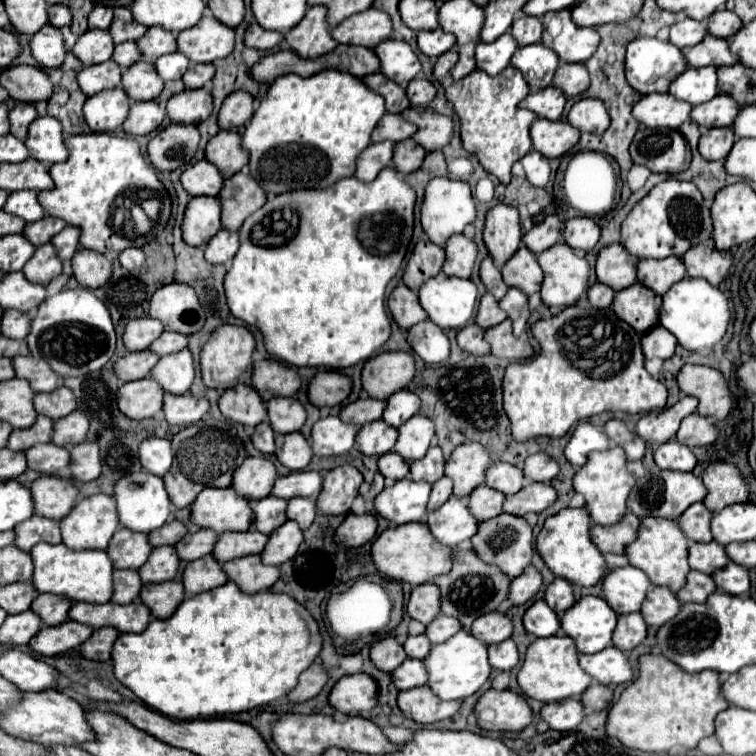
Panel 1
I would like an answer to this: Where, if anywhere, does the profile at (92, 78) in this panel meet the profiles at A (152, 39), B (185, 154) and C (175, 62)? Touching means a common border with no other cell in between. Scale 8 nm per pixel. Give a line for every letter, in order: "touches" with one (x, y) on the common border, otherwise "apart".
A: apart
B: apart
C: apart

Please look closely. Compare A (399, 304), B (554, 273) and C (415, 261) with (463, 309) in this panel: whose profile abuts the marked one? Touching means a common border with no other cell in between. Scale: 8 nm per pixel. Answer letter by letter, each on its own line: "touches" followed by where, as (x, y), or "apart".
A: touches (422, 306)
B: apart
C: touches (428, 280)

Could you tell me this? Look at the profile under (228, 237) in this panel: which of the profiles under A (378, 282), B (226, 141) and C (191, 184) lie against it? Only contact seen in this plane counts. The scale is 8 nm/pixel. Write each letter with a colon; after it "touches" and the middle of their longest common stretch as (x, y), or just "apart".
A: touches (238, 248)
B: apart
C: apart

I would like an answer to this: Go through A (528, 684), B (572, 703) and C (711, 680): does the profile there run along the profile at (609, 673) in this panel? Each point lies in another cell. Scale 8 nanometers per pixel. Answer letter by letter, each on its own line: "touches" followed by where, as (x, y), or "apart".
A: touches (584, 669)
B: apart
C: touches (632, 679)

